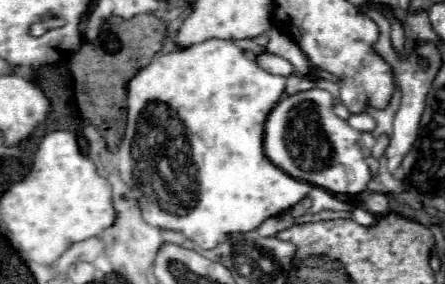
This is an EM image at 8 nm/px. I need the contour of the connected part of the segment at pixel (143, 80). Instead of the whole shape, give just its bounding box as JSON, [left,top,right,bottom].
[117,40,311,248]

